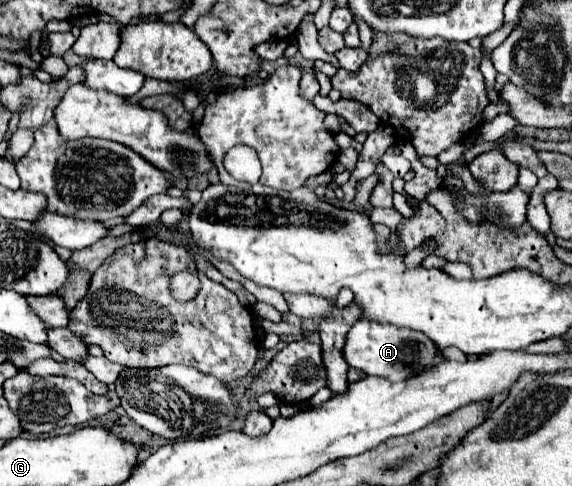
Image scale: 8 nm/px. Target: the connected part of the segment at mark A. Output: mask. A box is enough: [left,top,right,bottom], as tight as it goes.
[344,318,438,382]

